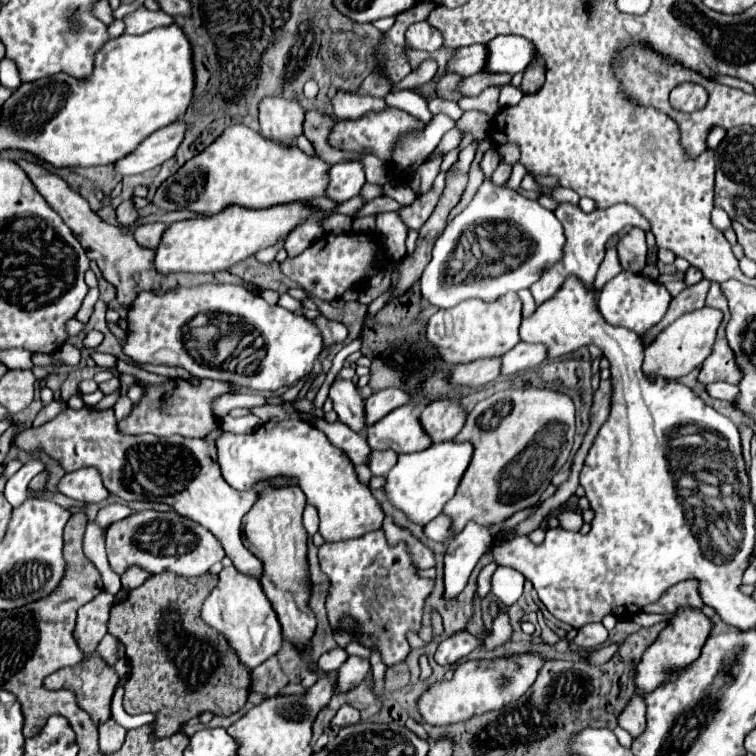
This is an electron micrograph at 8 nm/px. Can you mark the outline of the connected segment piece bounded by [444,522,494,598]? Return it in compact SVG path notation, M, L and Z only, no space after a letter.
M470 522L448 544L444 554L444 598L454 598L464 590L476 562L492 544L492 532L494 528Z

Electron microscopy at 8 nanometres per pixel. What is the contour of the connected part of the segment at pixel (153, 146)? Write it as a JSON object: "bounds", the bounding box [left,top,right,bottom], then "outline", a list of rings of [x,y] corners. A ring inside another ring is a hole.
{"bounds":[114,122,184,176],"outline":[[[174,122],[166,128],[156,130],[134,152],[118,160],[114,164],[114,172],[120,176],[132,176],[164,164],[168,158],[174,156],[176,148],[180,146],[184,138],[184,128],[184,122]]]}

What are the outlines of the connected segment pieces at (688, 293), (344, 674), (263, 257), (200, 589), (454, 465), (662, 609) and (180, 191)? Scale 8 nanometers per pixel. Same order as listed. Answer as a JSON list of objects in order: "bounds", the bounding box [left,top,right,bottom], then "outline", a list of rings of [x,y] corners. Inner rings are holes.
[{"bounds":[642,278,710,346],"outline":[[[704,278],[704,280],[700,280],[698,284],[688,286],[688,288],[684,288],[678,296],[674,296],[672,302],[670,302],[670,306],[668,306],[668,312],[666,312],[664,320],[662,320],[656,328],[652,328],[652,332],[646,332],[646,334],[642,336],[642,344],[644,344],[644,346],[650,344],[650,342],[656,338],[656,334],[660,334],[660,330],[664,330],[666,326],[670,326],[674,320],[678,320],[678,316],[684,316],[684,314],[688,314],[688,312],[700,310],[700,308],[704,306],[708,288],[710,288],[710,282]]]},{"bounds":[336,655,370,692],"outline":[[[349,655],[337,672],[336,691],[346,692],[346,690],[358,686],[364,680],[364,676],[368,674],[368,670],[370,670],[368,658]]]},{"bounds":[256,240,284,262],"outline":[[[280,240],[274,246],[268,246],[268,248],[262,248],[260,252],[256,252],[256,260],[260,260],[260,262],[272,262],[274,260],[274,256],[276,256],[276,252],[283,248],[284,241]]]},{"bounds":[108,572,250,738],"outline":[[[172,572],[154,574],[142,586],[130,590],[128,598],[118,602],[110,610],[108,634],[112,634],[124,644],[126,658],[130,662],[130,676],[124,684],[124,710],[128,714],[156,712],[156,720],[152,722],[154,738],[172,736],[184,722],[202,712],[230,716],[246,704],[250,688],[250,670],[240,664],[224,636],[200,620],[200,606],[212,592],[216,582],[218,576],[214,574],[204,574],[196,578],[182,578]]]},{"bounds":[384,442,472,526],"outline":[[[440,442],[432,444],[428,450],[422,452],[400,454],[396,466],[386,474],[384,492],[388,500],[408,516],[410,522],[424,526],[432,518],[436,518],[442,512],[442,506],[454,496],[456,486],[470,464],[470,458],[472,458],[472,446],[468,442],[464,444]]]},{"bounds":[644,580,704,614],"outline":[[[684,580],[680,584],[674,584],[656,604],[648,604],[644,612],[656,612],[656,614],[674,614],[680,606],[694,606],[702,608],[704,602],[700,600],[700,588],[696,588],[696,580]]]},{"bounds":[152,126,330,214],"outline":[[[232,126],[224,130],[220,140],[212,142],[204,152],[196,154],[172,178],[168,178],[156,190],[152,204],[166,212],[188,208],[202,214],[218,214],[232,204],[242,208],[272,208],[274,204],[324,196],[328,168],[330,166],[324,160],[318,156],[306,156],[298,146],[280,146],[248,126]],[[190,172],[198,172],[202,178],[196,194],[186,190],[186,174]]]}]

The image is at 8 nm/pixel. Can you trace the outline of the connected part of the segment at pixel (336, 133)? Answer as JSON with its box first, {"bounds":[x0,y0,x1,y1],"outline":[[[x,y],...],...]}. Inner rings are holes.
{"bounds":[328,106,424,164],"outline":[[[386,106],[380,112],[366,112],[362,118],[356,120],[336,120],[332,126],[332,132],[328,136],[328,142],[332,142],[334,148],[344,148],[346,152],[356,152],[356,154],[372,154],[380,158],[386,164],[394,164],[394,150],[400,142],[402,136],[406,134],[416,134],[424,130],[424,122],[418,120],[416,116],[400,110],[400,108],[390,108]]]}

